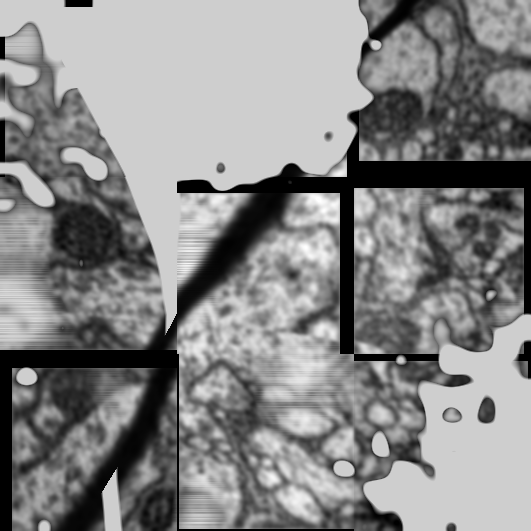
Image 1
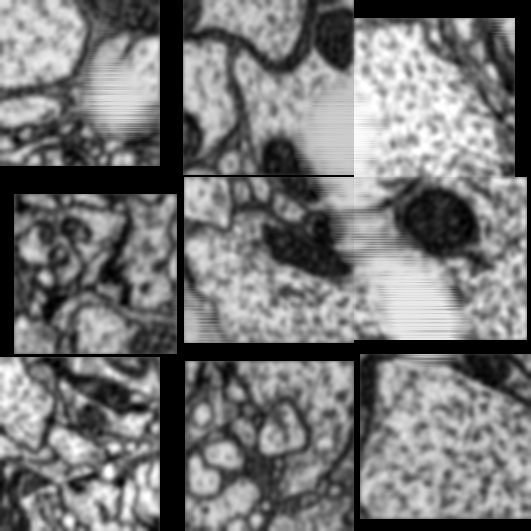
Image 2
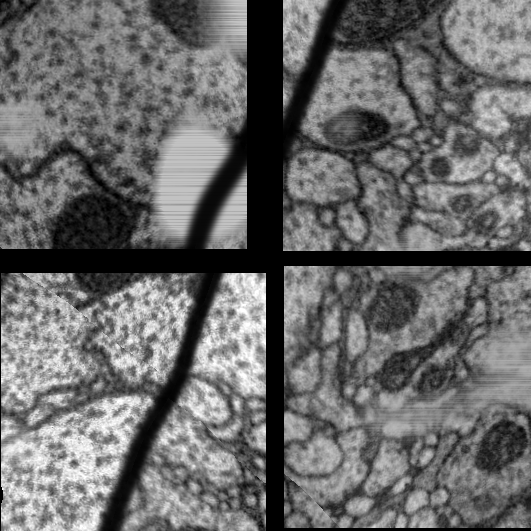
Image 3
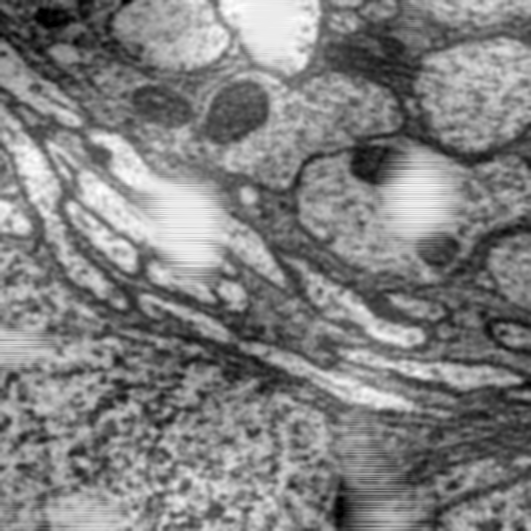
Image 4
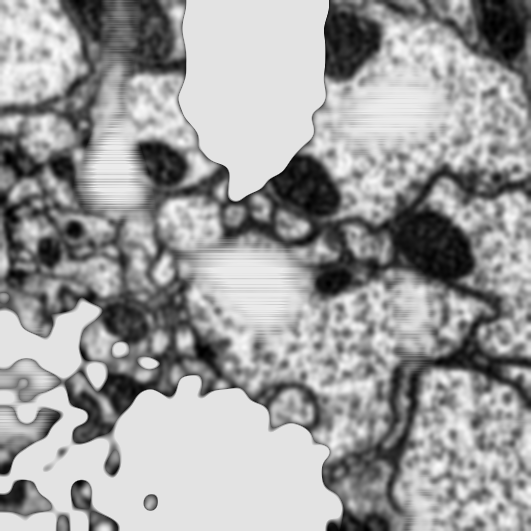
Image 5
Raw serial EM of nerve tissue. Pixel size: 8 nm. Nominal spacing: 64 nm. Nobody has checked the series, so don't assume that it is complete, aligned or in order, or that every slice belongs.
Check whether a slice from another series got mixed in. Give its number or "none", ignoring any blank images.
4

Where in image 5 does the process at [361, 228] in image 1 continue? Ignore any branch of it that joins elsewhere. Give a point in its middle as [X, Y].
[163, 271]

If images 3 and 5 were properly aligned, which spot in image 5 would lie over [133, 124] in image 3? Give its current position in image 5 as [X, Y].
[389, 148]

